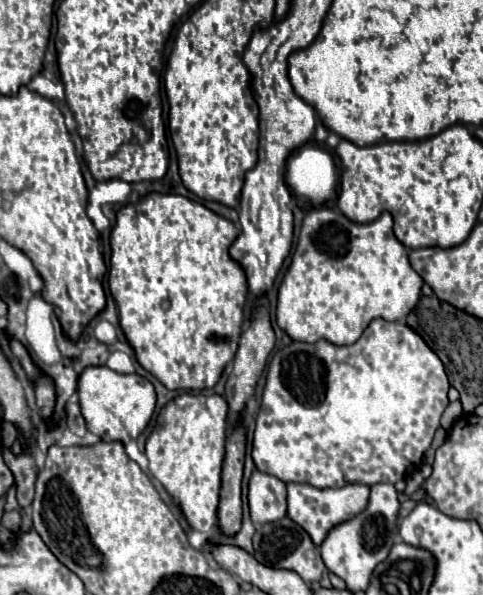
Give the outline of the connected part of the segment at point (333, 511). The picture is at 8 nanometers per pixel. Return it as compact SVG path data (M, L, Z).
M287 483L287 515L289 519L293 519L299 527L303 527L309 537L313 539L313 543L319 547L327 533L337 527L343 521L349 521L353 517L357 517L361 511L365 511L367 503L369 503L369 485L365 483L349 483L343 487L313 487L309 483Z

